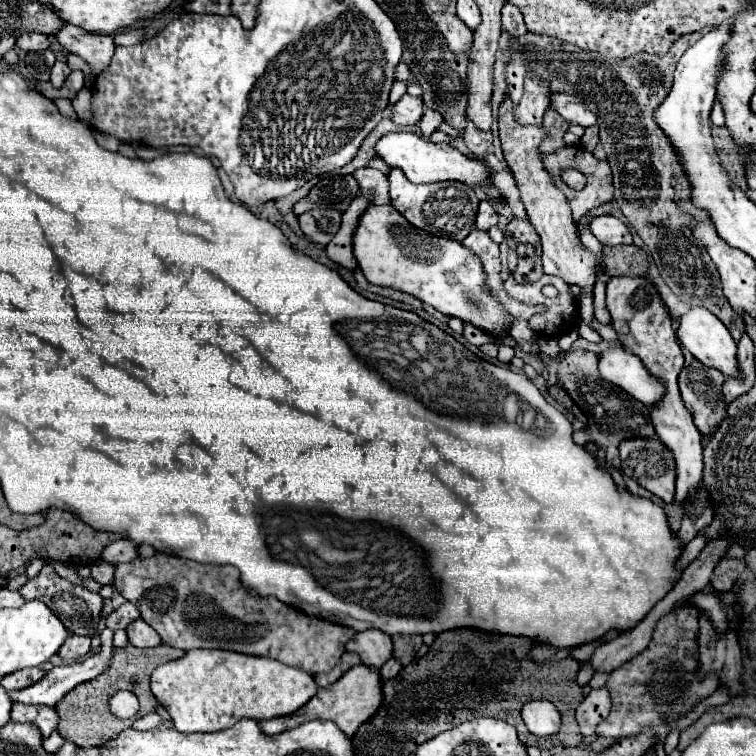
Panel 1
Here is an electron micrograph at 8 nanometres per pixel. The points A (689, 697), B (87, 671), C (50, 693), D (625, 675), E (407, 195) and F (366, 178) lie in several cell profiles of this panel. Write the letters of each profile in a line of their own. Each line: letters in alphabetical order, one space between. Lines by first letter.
A D
B C
E
F

